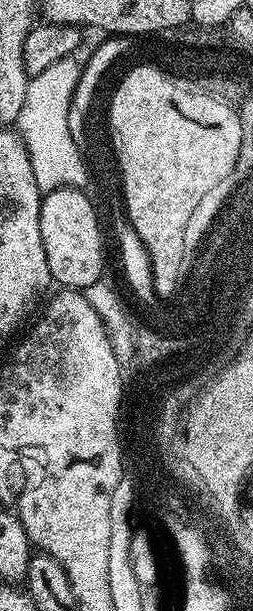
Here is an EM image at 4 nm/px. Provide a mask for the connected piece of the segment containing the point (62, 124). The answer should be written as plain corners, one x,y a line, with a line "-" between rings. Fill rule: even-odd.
73,56
52,63
48,71
30,78
30,86
24,95
24,107
16,122
17,132
26,144
32,163
32,175
36,175
39,190
62,189
65,185
85,186
86,163
79,142
74,141
68,129
68,113
76,91
80,65

